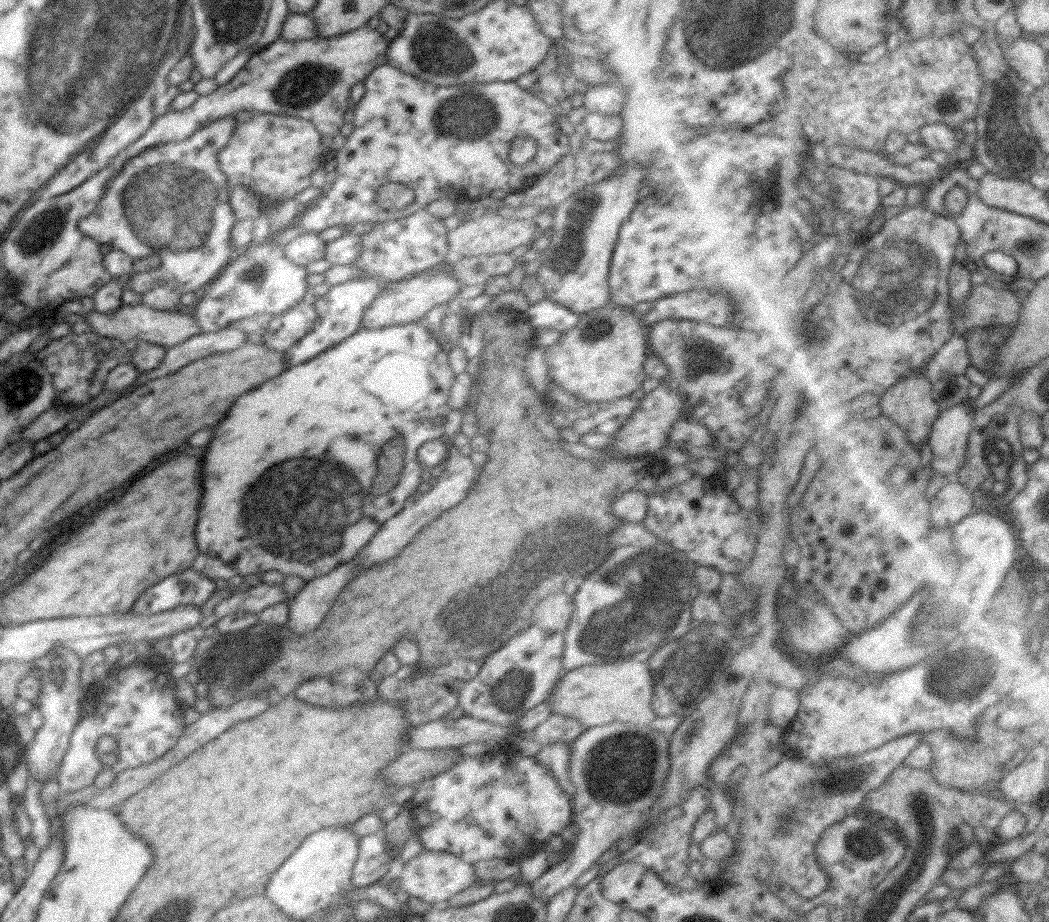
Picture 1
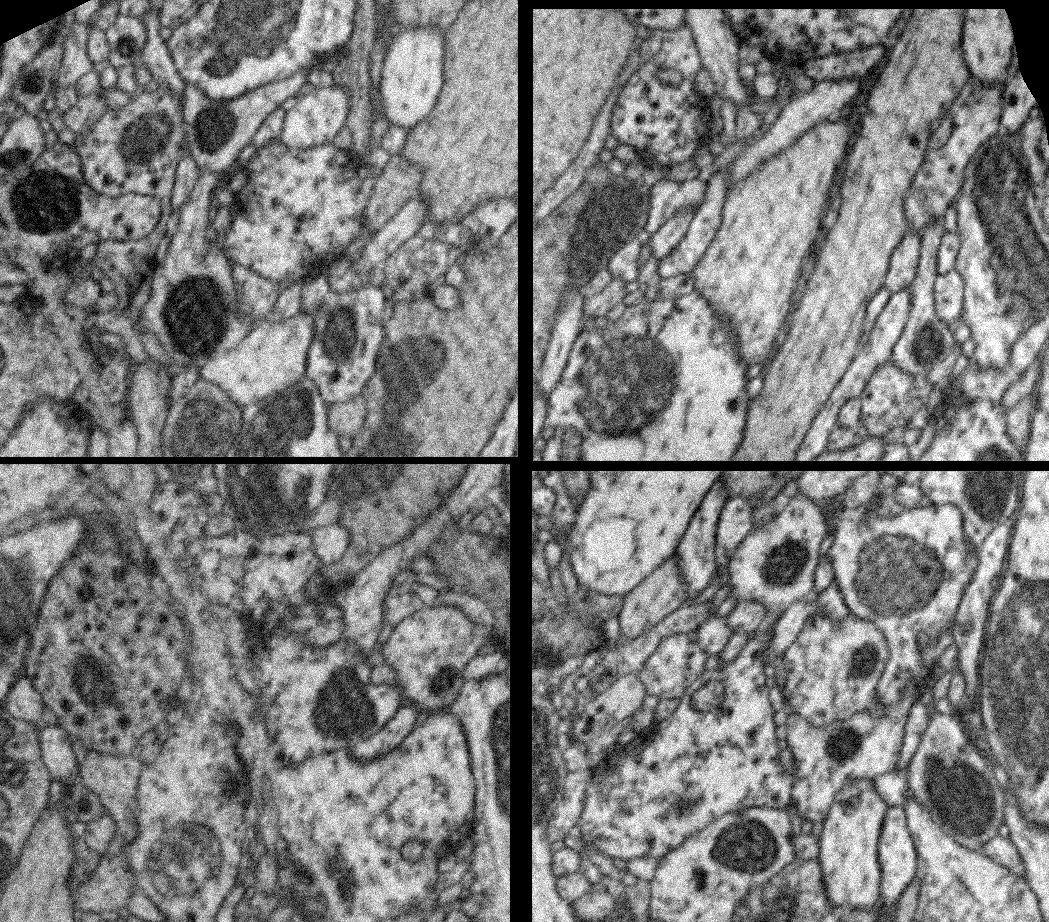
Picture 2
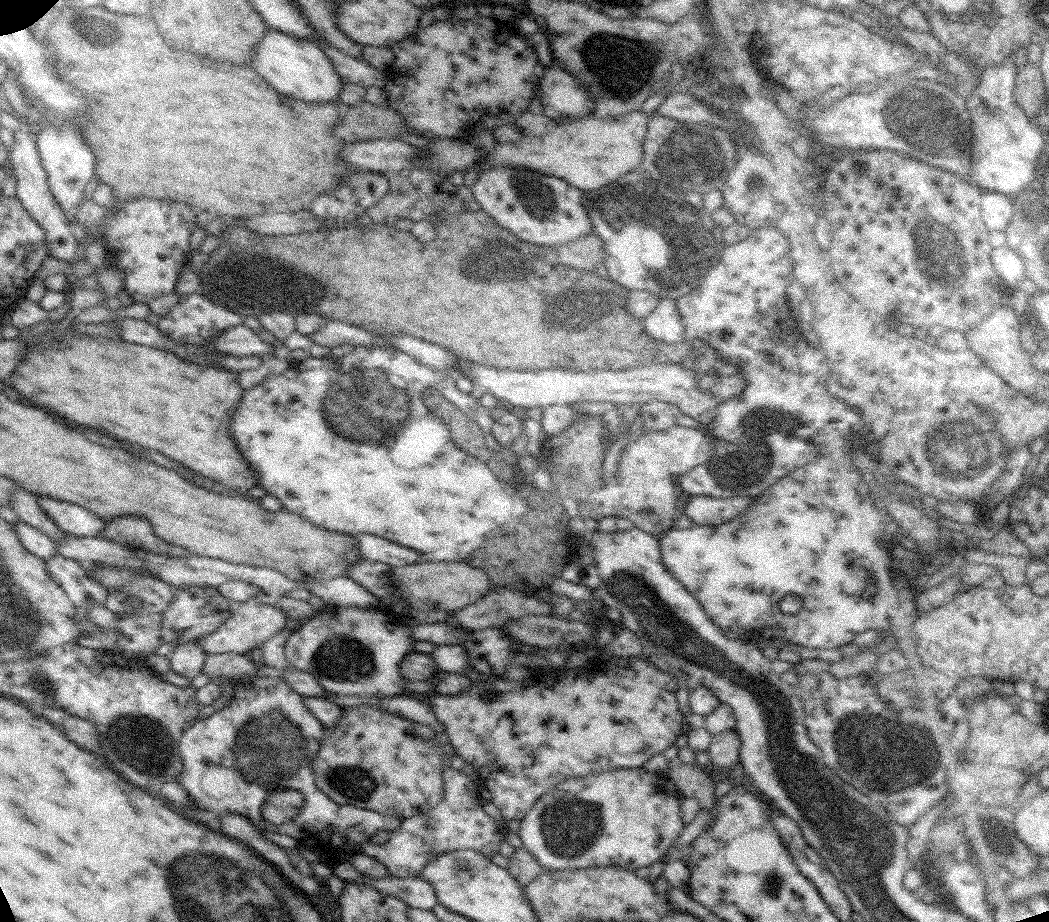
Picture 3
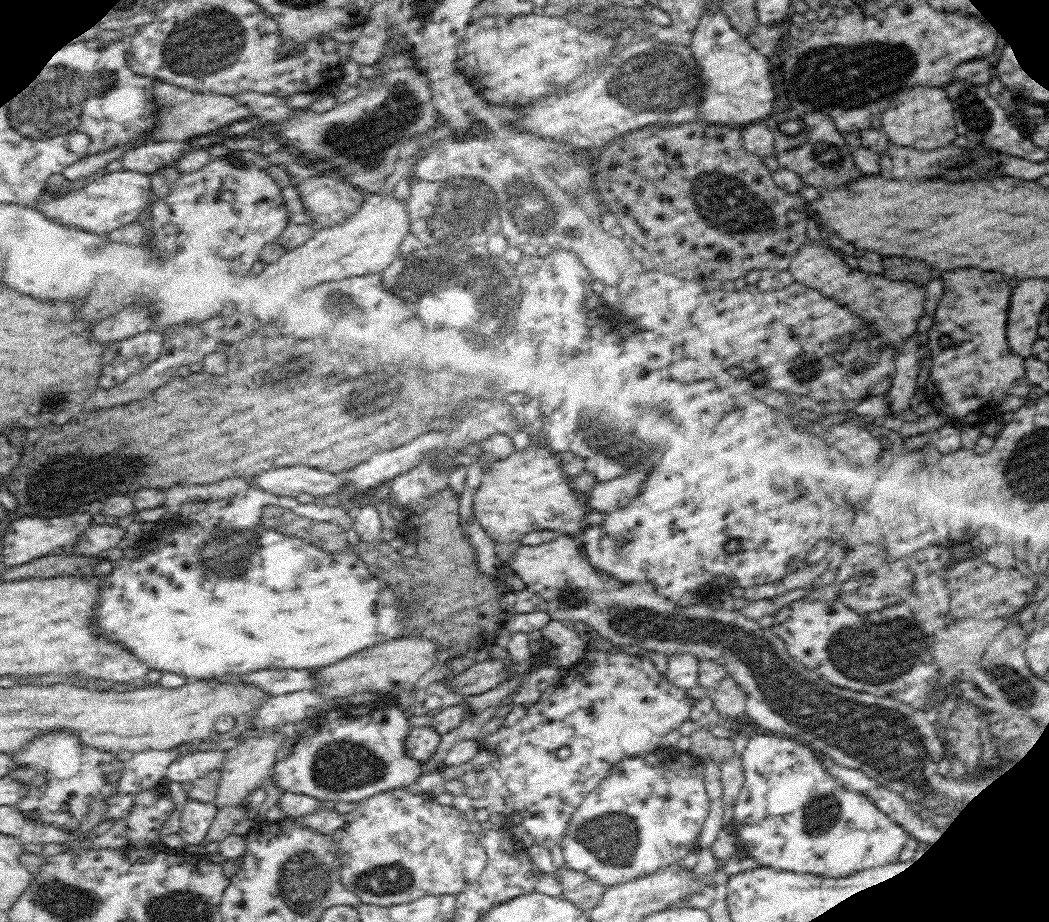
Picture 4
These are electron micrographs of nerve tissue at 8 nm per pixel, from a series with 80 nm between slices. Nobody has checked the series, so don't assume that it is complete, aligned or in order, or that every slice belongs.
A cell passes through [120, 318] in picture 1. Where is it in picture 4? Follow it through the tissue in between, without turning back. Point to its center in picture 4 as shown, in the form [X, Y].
[245, 766]

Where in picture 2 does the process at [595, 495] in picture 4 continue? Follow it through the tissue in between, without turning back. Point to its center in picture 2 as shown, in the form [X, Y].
[398, 727]

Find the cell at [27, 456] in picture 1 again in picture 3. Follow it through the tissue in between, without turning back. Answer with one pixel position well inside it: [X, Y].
[71, 519]

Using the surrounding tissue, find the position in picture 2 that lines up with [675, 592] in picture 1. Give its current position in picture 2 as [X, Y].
[240, 498]

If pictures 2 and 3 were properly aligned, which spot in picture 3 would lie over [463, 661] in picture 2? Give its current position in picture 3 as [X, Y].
[622, 512]

